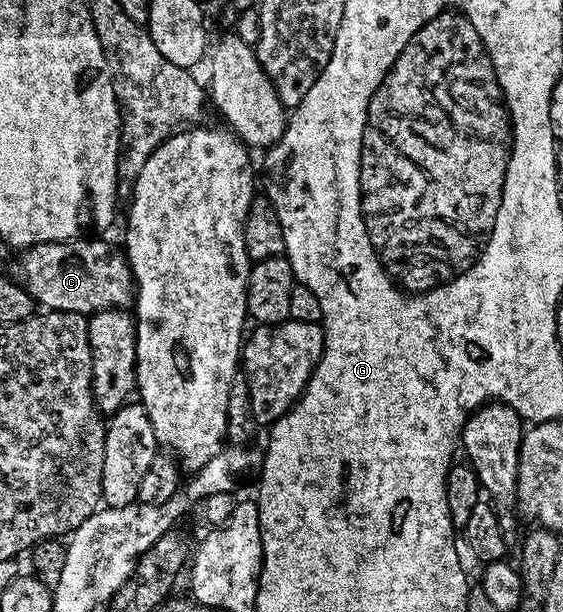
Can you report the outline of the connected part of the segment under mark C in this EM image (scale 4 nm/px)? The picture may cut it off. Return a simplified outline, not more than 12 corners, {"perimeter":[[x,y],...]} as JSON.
{"perimeter":[[102,237],[37,243],[17,282],[46,311],[87,317],[136,299]]}

